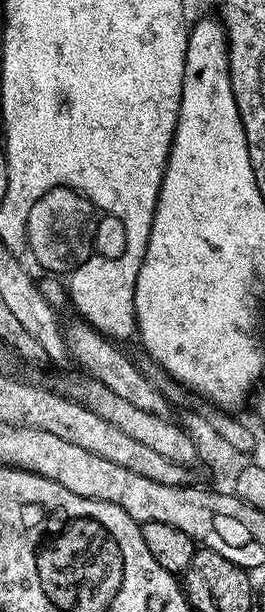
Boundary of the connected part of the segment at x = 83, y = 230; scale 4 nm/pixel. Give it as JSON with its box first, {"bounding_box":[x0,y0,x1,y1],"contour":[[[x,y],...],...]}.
{"bounding_box":[25,188,96,275],"contour":[[[51,188],[35,201],[25,225],[28,251],[35,261],[50,275],[69,272],[75,263],[85,260],[91,252],[91,233],[96,219],[96,209],[88,198],[75,189]]]}

